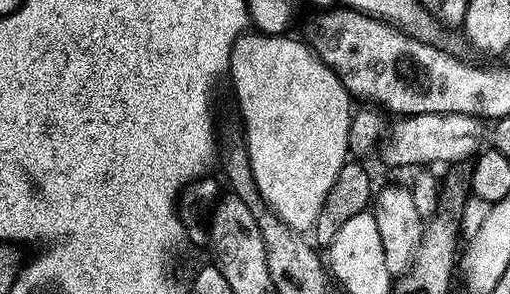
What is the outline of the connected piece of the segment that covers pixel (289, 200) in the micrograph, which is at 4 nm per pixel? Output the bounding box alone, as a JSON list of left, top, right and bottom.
[229,32,353,232]

